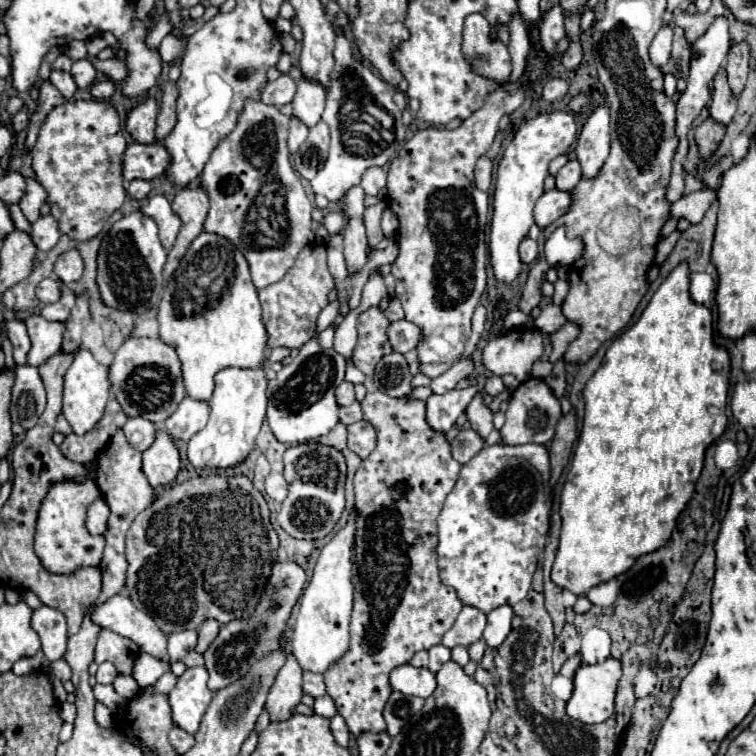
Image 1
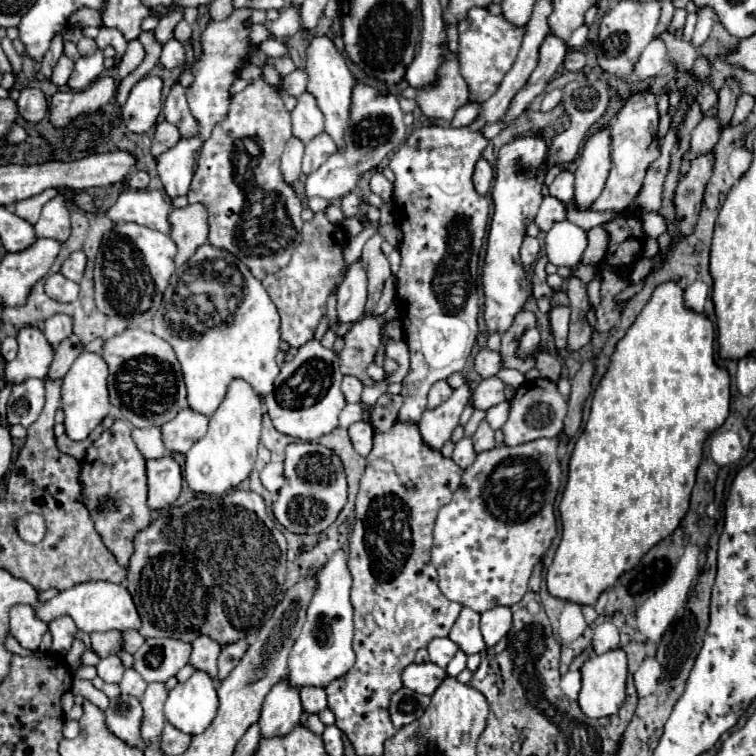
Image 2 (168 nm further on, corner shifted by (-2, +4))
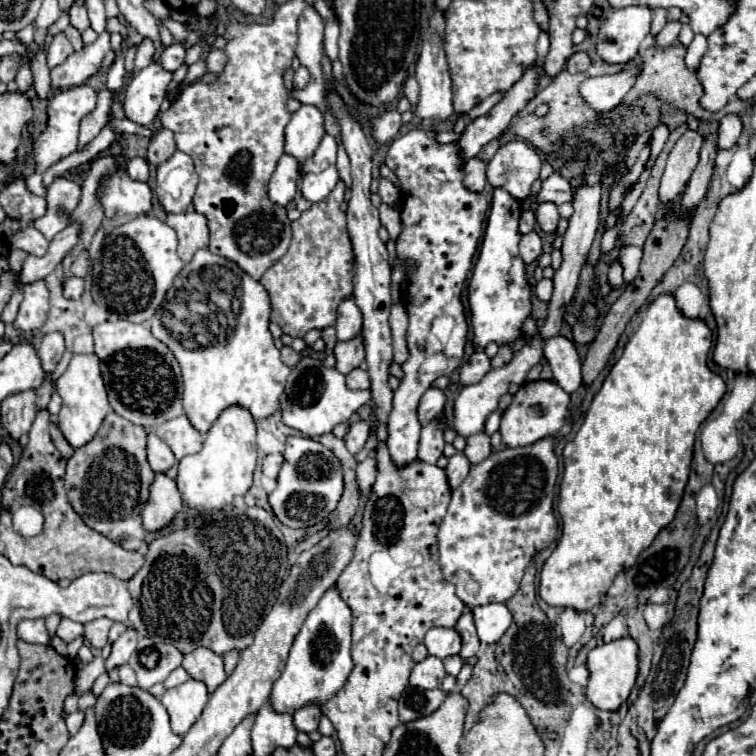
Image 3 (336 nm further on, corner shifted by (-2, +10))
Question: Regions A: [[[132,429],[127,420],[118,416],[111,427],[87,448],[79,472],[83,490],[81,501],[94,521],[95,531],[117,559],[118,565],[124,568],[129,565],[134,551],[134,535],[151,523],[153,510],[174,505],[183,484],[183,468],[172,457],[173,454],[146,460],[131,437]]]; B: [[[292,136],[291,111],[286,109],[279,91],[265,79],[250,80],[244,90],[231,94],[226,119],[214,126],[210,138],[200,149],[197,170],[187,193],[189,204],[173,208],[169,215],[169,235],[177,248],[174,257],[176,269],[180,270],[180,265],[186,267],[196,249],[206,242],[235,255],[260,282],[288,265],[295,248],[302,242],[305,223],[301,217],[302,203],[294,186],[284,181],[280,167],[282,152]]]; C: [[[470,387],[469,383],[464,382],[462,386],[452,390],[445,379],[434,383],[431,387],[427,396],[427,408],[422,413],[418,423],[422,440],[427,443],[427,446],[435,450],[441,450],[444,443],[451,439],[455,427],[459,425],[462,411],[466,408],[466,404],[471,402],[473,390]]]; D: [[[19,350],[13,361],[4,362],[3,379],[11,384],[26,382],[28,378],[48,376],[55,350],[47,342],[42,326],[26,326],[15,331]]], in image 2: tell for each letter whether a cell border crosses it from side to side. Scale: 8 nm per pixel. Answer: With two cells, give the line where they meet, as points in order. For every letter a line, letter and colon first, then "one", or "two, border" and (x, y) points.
A: two, border (147, 460), (144, 463), (147, 487), (146, 504), (152, 510)
B: two, border (189, 203), (199, 201), (206, 209), (207, 241)
C: two, border (452, 390), (449, 396), (440, 404), (427, 408)
D: one

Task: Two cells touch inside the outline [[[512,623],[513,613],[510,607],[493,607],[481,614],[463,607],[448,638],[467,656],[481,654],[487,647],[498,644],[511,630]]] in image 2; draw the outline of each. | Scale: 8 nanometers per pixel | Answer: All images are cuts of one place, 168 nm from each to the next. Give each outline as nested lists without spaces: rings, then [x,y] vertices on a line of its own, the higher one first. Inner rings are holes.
[[[498,606],[481,613],[480,629],[487,647],[494,647],[507,635],[513,623],[510,607]]]
[[[463,607],[448,634],[448,638],[454,641],[459,650],[464,651],[467,656],[484,653],[487,649],[480,629],[480,620],[481,614]]]

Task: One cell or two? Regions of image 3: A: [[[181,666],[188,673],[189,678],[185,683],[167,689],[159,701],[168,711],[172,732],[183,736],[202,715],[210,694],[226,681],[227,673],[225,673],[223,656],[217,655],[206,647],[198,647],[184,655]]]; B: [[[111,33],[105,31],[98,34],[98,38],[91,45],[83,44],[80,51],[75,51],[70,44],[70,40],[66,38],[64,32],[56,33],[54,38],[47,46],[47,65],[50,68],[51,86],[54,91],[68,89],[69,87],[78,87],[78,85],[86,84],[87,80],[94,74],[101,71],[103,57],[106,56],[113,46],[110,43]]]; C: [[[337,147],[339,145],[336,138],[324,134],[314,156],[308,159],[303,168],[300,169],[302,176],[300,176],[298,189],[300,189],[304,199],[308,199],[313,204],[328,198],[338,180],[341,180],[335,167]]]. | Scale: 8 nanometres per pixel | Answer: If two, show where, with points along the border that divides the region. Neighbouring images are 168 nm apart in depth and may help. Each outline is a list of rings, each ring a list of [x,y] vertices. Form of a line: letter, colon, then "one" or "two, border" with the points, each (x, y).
A: two, border (189, 678), (199, 680), (209, 694)
B: two, border (74, 52), (61, 63), (50, 68)
C: two, border (334, 165), (330, 164), (319, 172), (302, 174)

